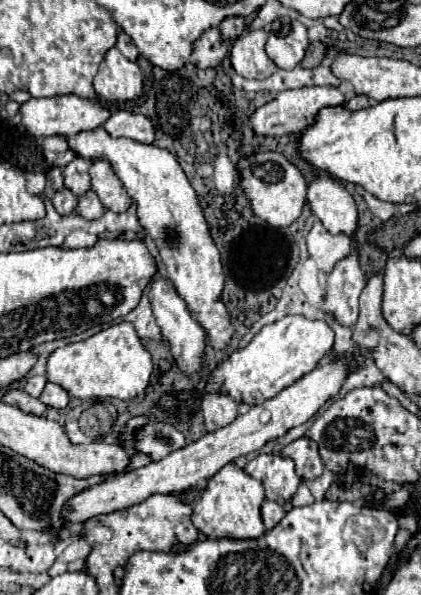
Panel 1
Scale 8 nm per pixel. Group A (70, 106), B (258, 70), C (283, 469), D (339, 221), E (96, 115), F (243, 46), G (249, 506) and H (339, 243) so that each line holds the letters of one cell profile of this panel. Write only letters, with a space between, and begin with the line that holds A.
A E
B F
C
D
G
H

